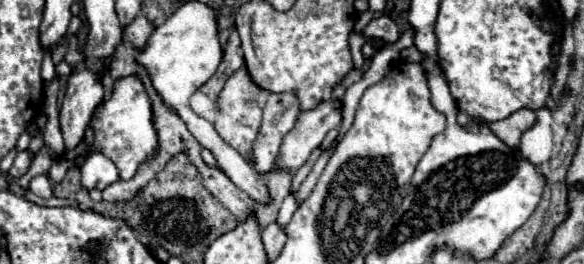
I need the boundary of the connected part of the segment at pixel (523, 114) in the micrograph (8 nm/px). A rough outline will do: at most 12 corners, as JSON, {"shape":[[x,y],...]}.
{"shape":[[522,108],[490,124],[490,130],[510,148],[532,128],[536,114]]}

